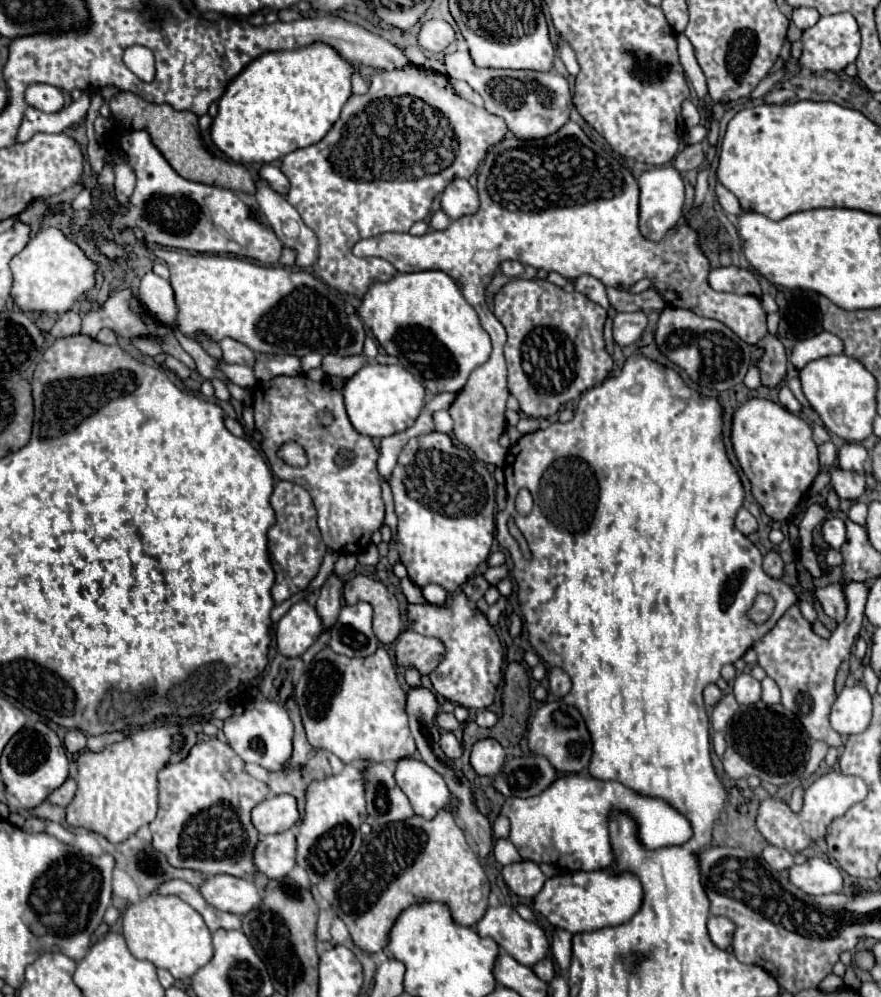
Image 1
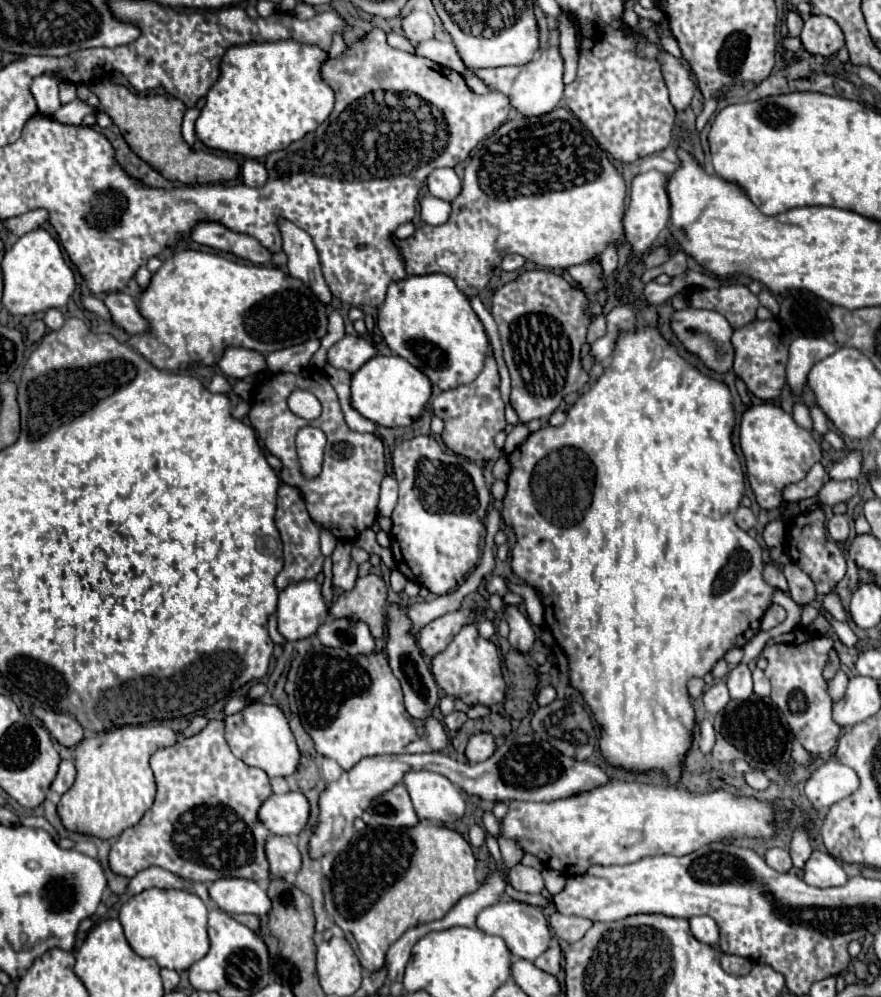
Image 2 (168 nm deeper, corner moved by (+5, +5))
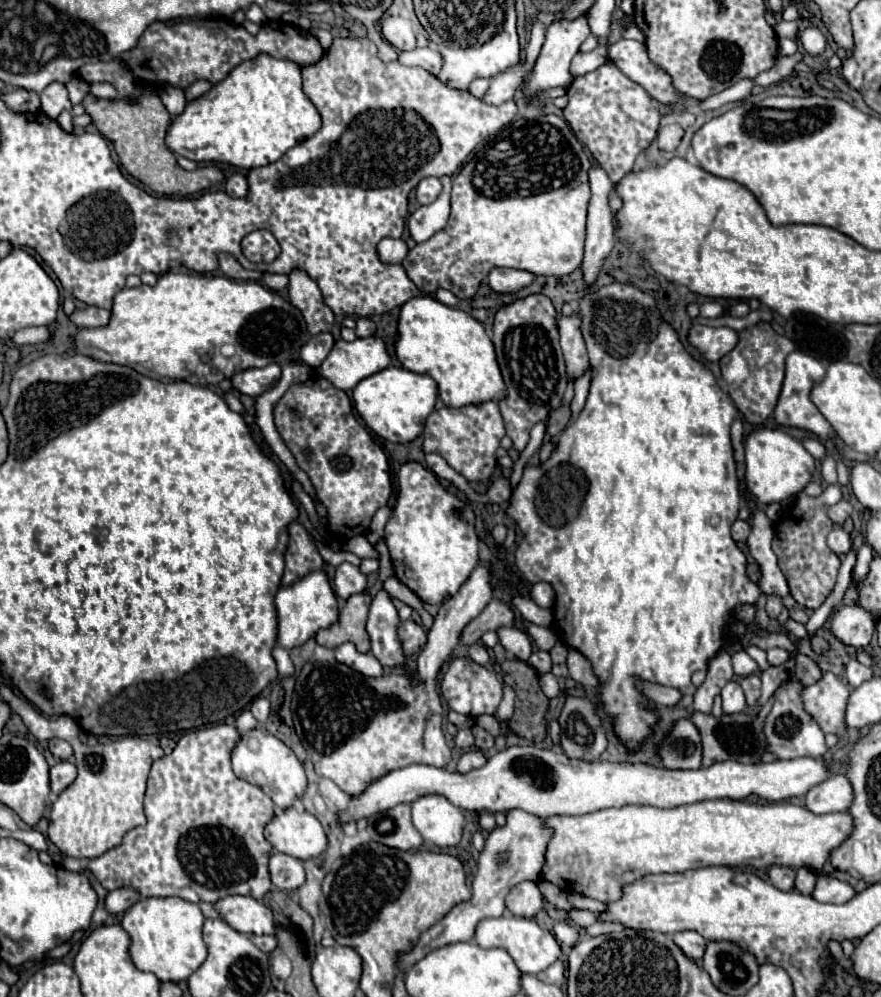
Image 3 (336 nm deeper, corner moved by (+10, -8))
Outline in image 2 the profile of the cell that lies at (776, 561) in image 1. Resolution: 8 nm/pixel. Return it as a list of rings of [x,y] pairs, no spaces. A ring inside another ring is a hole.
[[[768,562],[768,564],[764,566],[764,580],[766,580],[770,586],[780,588],[782,592],[788,592],[788,582],[786,582],[782,570],[776,568],[774,562]]]

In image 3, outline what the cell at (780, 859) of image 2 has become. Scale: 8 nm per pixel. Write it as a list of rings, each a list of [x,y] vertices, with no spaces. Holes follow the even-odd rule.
[[[773,865],[773,867],[769,869],[769,879],[771,879],[771,883],[773,883],[777,889],[781,889],[781,891],[791,891],[793,885],[795,885],[795,869]]]

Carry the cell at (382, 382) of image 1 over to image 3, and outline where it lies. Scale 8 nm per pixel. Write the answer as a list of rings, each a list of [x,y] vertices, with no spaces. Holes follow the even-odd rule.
[[[387,367],[357,383],[353,403],[367,427],[379,437],[393,443],[409,443],[423,433],[423,423],[435,409],[437,383],[429,375],[419,375],[405,367]]]

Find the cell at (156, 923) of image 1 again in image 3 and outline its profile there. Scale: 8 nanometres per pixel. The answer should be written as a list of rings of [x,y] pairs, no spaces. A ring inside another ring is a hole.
[[[149,897],[139,899],[121,921],[131,935],[131,959],[137,969],[157,975],[159,981],[185,981],[207,959],[203,941],[203,913],[199,905],[179,897]]]

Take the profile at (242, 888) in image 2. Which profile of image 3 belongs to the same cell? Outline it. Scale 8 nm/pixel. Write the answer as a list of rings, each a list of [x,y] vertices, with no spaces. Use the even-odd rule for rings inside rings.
[[[225,897],[215,903],[217,911],[223,915],[223,919],[239,933],[245,935],[273,935],[275,923],[273,913],[269,907],[265,907],[261,901],[253,897]]]

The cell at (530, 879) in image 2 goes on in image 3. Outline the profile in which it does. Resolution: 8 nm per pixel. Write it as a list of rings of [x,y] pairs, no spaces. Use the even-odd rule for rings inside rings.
[[[523,881],[523,883],[515,885],[509,891],[509,895],[505,899],[505,905],[507,905],[507,909],[513,915],[531,919],[535,913],[541,911],[541,907],[543,907],[543,895],[541,895],[537,883]]]

